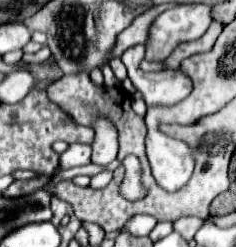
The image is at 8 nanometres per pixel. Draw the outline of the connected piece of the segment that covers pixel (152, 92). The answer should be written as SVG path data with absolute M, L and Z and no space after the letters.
M167 69L161 73L143 73L143 71L135 71L135 73L139 75L129 75L129 77L137 87L137 91L143 93L147 105L175 105L191 93L191 81L177 69Z

